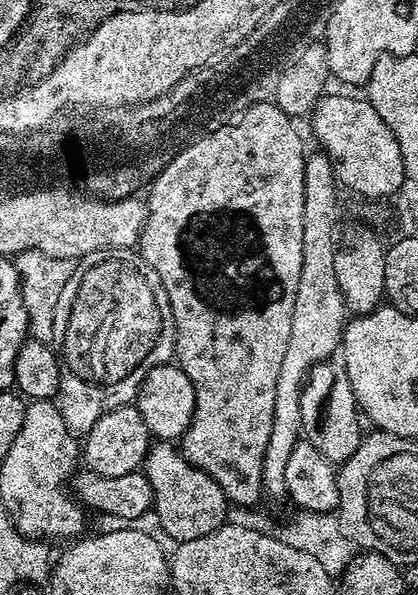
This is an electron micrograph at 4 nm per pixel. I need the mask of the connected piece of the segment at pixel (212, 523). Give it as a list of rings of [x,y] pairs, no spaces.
[[[156,442],[149,447],[148,456],[145,457],[142,471],[144,477],[150,482],[152,487],[152,506],[158,514],[158,519],[162,522],[162,527],[178,541],[193,540],[202,538],[214,530],[218,530],[221,524],[225,523],[224,516],[230,511],[228,499],[224,497],[222,486],[210,478],[201,468],[194,468],[185,458],[183,451],[179,447],[173,446],[168,442]]]

